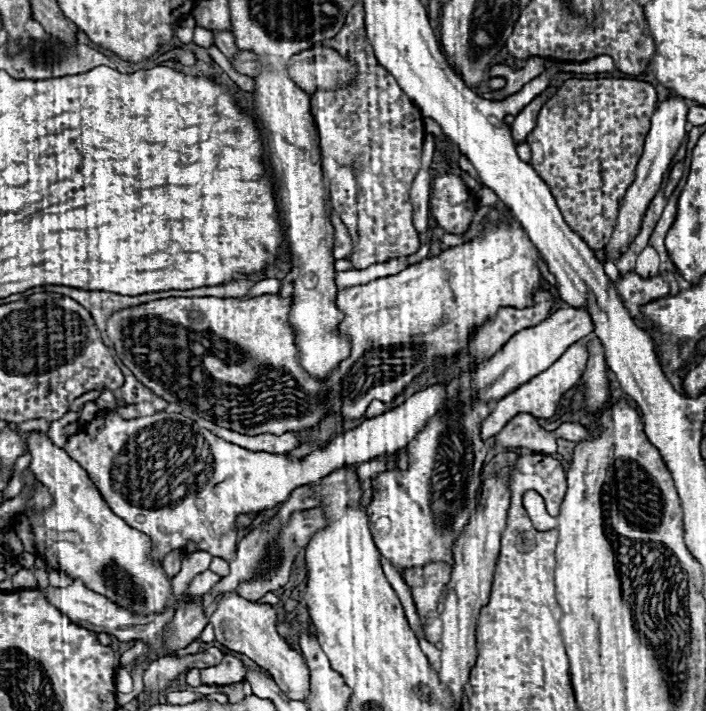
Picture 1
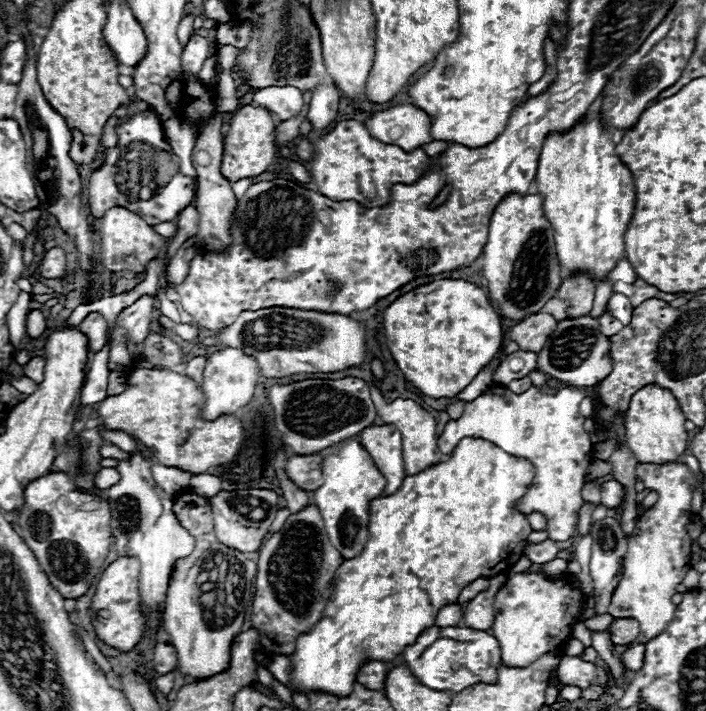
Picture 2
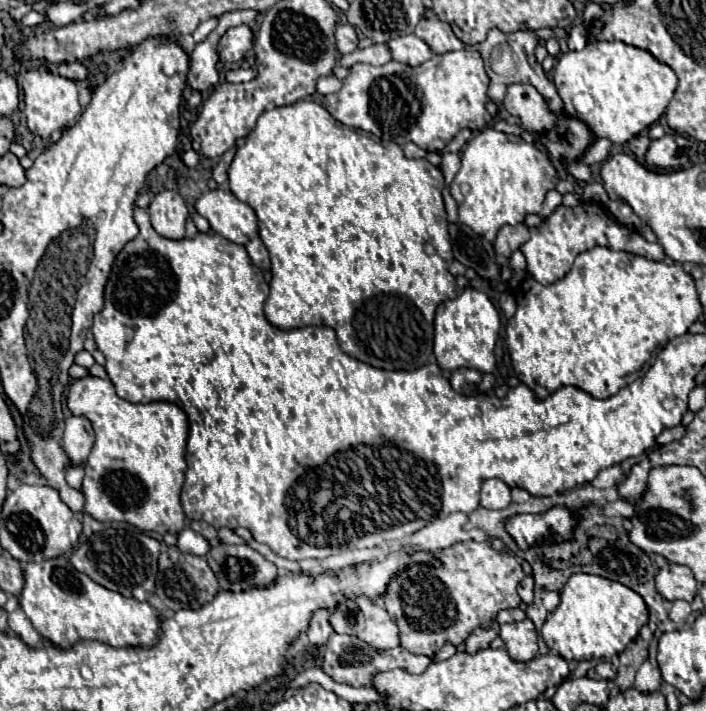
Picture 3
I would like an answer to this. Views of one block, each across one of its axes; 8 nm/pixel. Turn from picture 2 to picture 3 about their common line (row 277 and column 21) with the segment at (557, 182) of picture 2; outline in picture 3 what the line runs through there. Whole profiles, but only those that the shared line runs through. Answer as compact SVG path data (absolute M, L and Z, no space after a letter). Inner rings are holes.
M64 556L26 562L24 588L18 596L20 608L32 622L38 634L62 648L70 648L76 640L98 640L114 648L122 646L154 646L158 640L158 610L148 602L126 598L112 592L86 574L78 572Z

